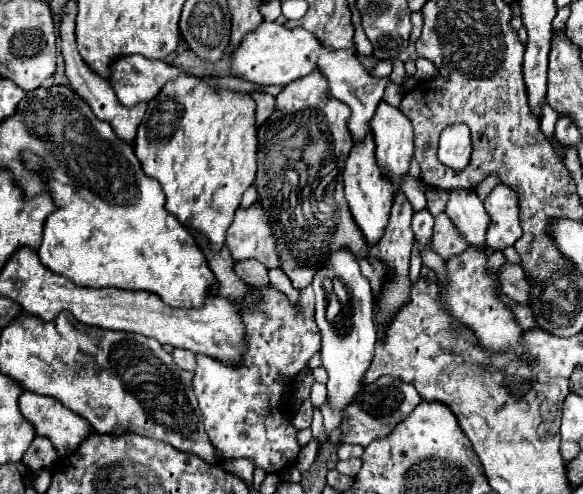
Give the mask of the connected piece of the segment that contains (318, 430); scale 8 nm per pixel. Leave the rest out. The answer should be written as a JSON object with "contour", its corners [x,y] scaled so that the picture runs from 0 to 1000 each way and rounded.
{"contour":[[[539,826],[537,850],[535,850],[532,866],[535,870],[537,887],[540,887],[542,891],[547,891],[547,901],[551,909],[551,903],[561,891],[559,889],[561,883],[556,872],[554,842],[552,842],[549,828]]]}

